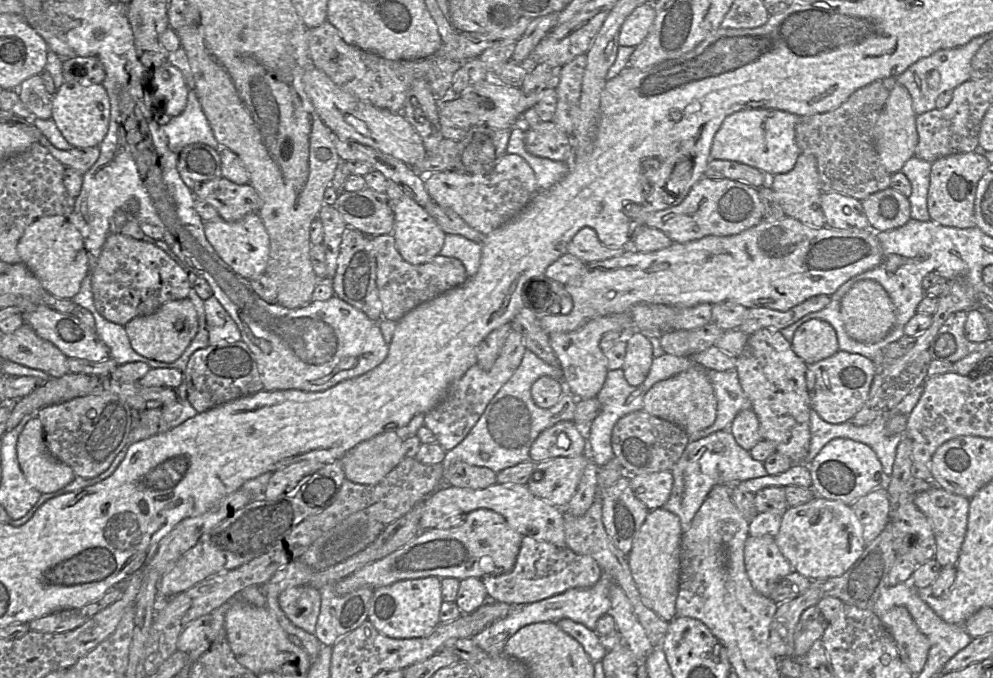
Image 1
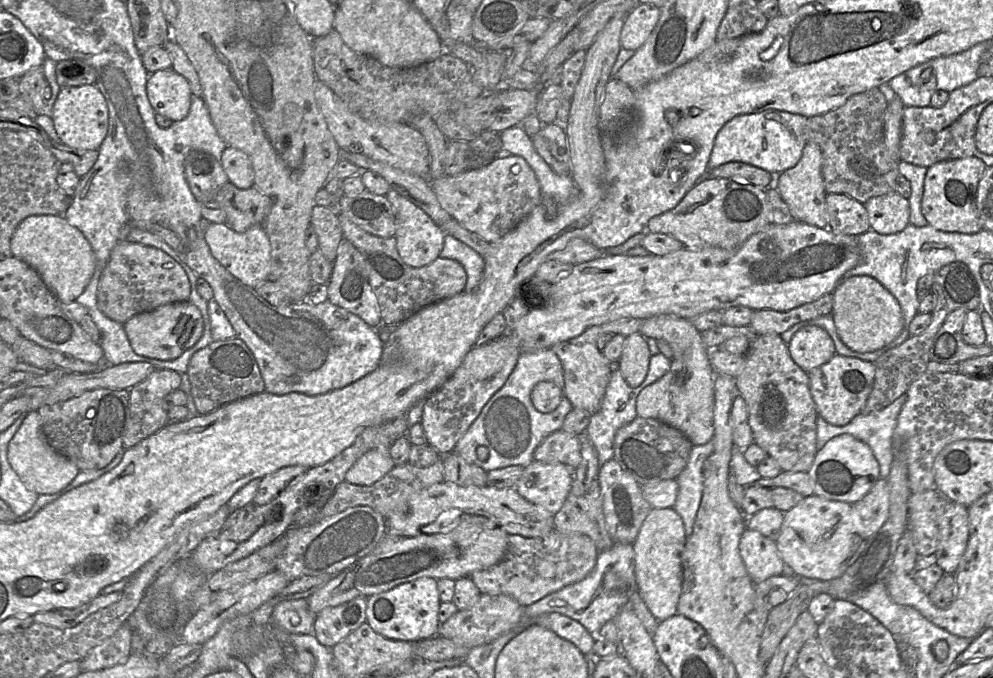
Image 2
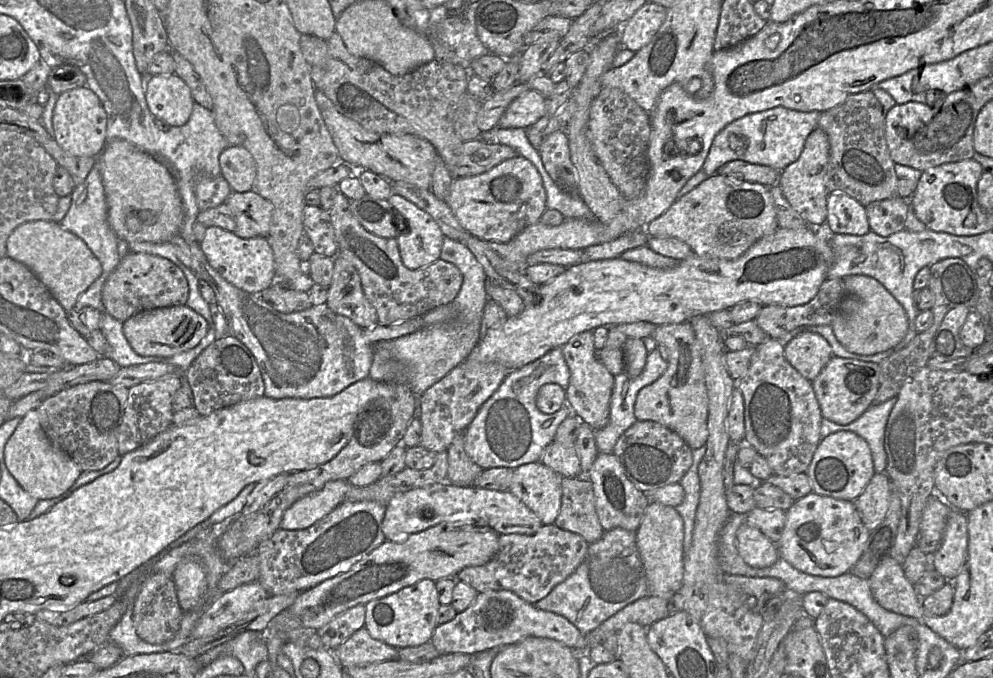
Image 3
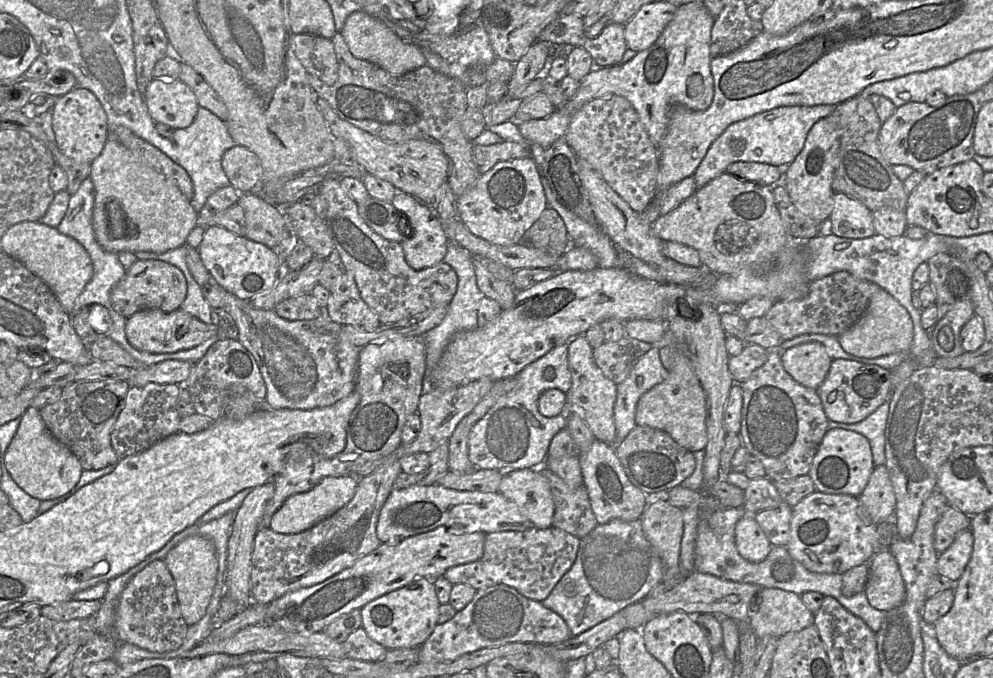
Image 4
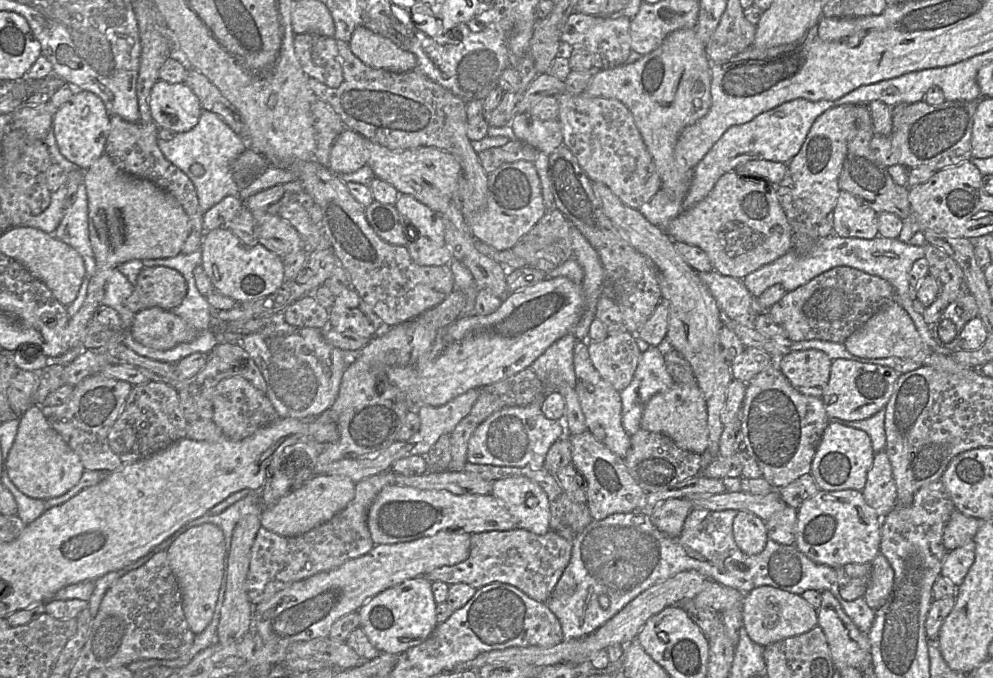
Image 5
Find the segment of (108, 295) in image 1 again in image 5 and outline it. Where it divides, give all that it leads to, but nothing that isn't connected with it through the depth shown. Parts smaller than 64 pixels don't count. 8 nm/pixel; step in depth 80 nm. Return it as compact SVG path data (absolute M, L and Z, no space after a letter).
M165 266L144 267L127 306L134 314L153 307L170 311L182 303L186 293L186 281L177 270Z

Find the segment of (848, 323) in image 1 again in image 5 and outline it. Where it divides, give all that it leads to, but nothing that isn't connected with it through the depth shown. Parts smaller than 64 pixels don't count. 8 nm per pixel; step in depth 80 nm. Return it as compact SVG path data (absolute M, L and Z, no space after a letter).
M897 302L888 304L881 309L851 334L843 344L848 352L861 358L898 357L911 359L915 362L922 363L922 366L929 366L937 371L949 374L958 374L963 371L972 371L972 369L975 369L958 363L949 354L932 351L920 337L914 322L906 310Z

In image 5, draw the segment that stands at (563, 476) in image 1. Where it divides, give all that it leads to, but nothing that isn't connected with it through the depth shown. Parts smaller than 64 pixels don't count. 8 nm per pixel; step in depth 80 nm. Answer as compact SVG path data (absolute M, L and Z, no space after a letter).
M508 477L493 482L492 493L502 502L516 522L516 529L525 529L537 535L550 530L550 506L546 492L527 477Z

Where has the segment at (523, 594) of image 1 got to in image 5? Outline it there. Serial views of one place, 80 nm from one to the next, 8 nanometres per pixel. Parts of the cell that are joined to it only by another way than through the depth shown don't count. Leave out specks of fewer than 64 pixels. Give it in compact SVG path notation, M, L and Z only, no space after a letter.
M525 529L471 534L470 554L465 561L453 566L439 567L428 573L425 577L431 582L441 581L449 586L465 583L475 589L493 582L506 583L518 588L530 598L545 603L570 562L572 548L573 541L563 538L553 530L549 530L544 535L537 535Z

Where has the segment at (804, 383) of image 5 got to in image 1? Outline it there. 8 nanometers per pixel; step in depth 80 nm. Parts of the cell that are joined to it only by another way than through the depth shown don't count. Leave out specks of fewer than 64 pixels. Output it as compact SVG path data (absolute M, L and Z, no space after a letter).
M811 319L800 325L790 344L806 365L831 357L839 350L834 328L820 319Z

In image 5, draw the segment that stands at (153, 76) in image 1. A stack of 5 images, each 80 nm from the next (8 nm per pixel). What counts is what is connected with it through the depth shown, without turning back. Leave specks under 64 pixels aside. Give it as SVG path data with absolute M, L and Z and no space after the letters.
M161 79L151 89L149 106L156 125L175 133L192 129L198 123L202 112L198 97L186 83L168 83Z

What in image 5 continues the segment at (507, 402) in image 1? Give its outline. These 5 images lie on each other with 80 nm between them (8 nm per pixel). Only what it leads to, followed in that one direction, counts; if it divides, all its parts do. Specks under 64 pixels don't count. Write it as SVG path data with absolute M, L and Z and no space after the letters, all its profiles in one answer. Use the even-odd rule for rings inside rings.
M568 333L554 342L530 366L543 384L545 394L554 392L565 384L575 388L573 354L576 342L574 333ZM543 398L524 407L503 408L482 422L470 437L467 463L540 470L554 442L566 435L562 420L547 419L542 410Z

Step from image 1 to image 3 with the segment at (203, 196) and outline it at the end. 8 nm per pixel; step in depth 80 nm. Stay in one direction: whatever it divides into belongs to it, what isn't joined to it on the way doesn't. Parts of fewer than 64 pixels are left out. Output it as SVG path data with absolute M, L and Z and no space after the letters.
M254 189L247 192L232 191L225 202L236 220L234 233L241 238L267 235L270 231L273 204Z

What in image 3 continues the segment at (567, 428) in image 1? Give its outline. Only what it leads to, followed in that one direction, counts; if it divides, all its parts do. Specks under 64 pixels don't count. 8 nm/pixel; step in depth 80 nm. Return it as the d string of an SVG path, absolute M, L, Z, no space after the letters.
M553 440L544 449L540 462L563 478L582 476L580 457L575 446L564 446Z

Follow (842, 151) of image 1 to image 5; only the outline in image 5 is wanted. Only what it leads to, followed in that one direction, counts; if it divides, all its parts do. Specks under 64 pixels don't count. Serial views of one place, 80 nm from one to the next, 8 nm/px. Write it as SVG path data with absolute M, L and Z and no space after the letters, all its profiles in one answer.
M858 105L855 136L849 141L846 157L838 179L840 191L853 195L862 204L872 208L877 214L893 213L904 220L911 214L907 186L897 185L887 168L877 161L870 149L870 141L875 135L868 105Z

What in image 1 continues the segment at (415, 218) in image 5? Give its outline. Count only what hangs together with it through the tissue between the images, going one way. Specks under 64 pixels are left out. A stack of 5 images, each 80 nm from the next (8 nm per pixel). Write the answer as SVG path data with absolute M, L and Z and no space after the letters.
M387 179L385 193L394 212L394 227L391 234L395 239L396 249L401 257L412 265L420 265L439 255L444 245L445 233L436 221L392 180Z

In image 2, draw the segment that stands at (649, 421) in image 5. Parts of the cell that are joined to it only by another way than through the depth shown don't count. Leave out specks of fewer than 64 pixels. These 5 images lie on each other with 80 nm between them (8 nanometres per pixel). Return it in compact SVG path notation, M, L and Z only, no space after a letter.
M656 315L642 320L640 333L645 338L666 341L673 351L671 367L659 380L644 388L636 400L637 416L662 421L682 432L694 445L711 441L714 433L714 376L709 352L701 332L691 320L673 315Z

